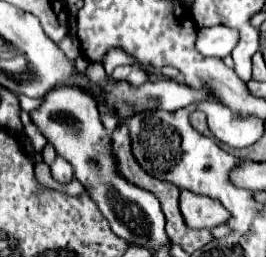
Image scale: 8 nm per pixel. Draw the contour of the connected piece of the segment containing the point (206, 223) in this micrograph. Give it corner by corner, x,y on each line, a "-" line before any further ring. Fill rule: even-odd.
186,189
180,193
180,211
192,229
212,229
230,219
230,213
224,209
224,205
220,205
220,201

